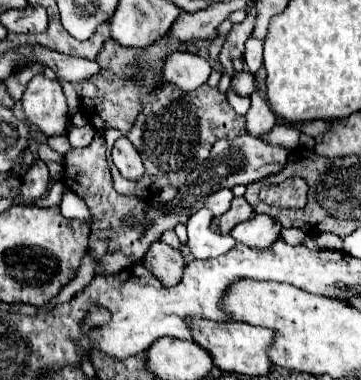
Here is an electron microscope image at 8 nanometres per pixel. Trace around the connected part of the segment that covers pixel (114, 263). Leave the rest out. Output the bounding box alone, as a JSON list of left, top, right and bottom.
[63,132,291,274]

